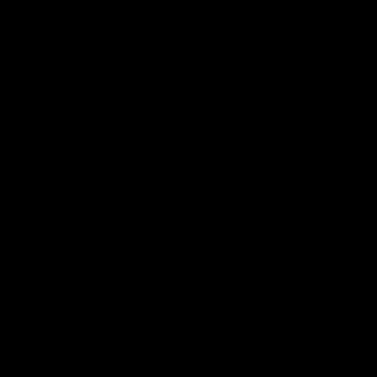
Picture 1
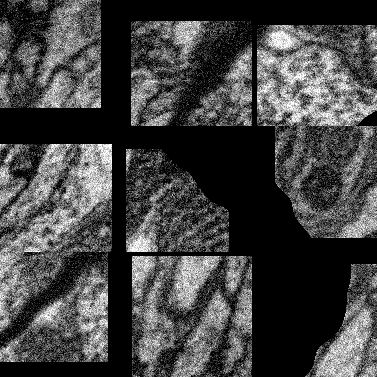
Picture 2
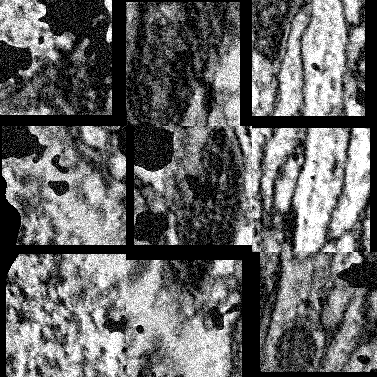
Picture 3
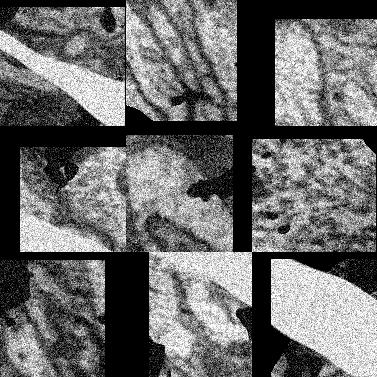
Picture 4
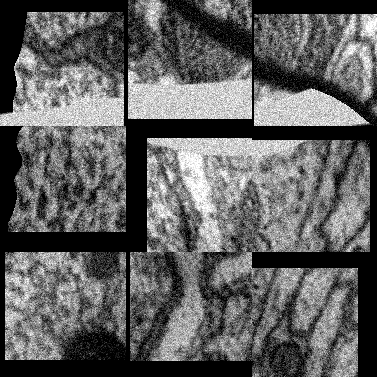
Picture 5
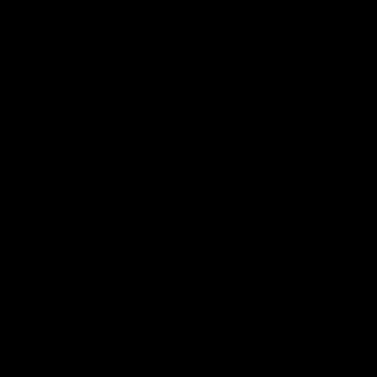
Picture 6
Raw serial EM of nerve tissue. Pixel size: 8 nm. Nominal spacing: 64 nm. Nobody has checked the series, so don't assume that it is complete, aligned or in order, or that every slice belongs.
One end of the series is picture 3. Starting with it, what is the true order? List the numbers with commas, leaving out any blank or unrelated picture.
3, 2, 5, 4

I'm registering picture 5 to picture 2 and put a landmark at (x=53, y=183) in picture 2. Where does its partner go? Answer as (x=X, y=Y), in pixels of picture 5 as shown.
(x=312, y=206)

